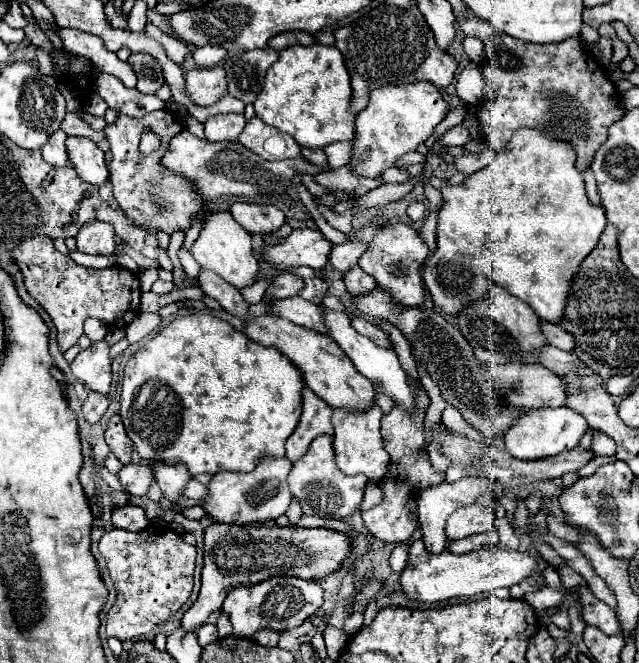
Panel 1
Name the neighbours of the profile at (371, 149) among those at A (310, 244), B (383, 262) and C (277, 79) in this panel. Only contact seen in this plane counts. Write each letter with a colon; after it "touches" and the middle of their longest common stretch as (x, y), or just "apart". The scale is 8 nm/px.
A: apart
B: apart
C: touches (353, 126)

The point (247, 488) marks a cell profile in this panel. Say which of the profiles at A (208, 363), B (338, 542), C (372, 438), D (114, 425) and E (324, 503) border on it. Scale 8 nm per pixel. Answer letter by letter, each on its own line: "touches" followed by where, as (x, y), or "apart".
A: touches (254, 466)
B: touches (243, 524)
C: apart
D: apart
E: touches (287, 481)

